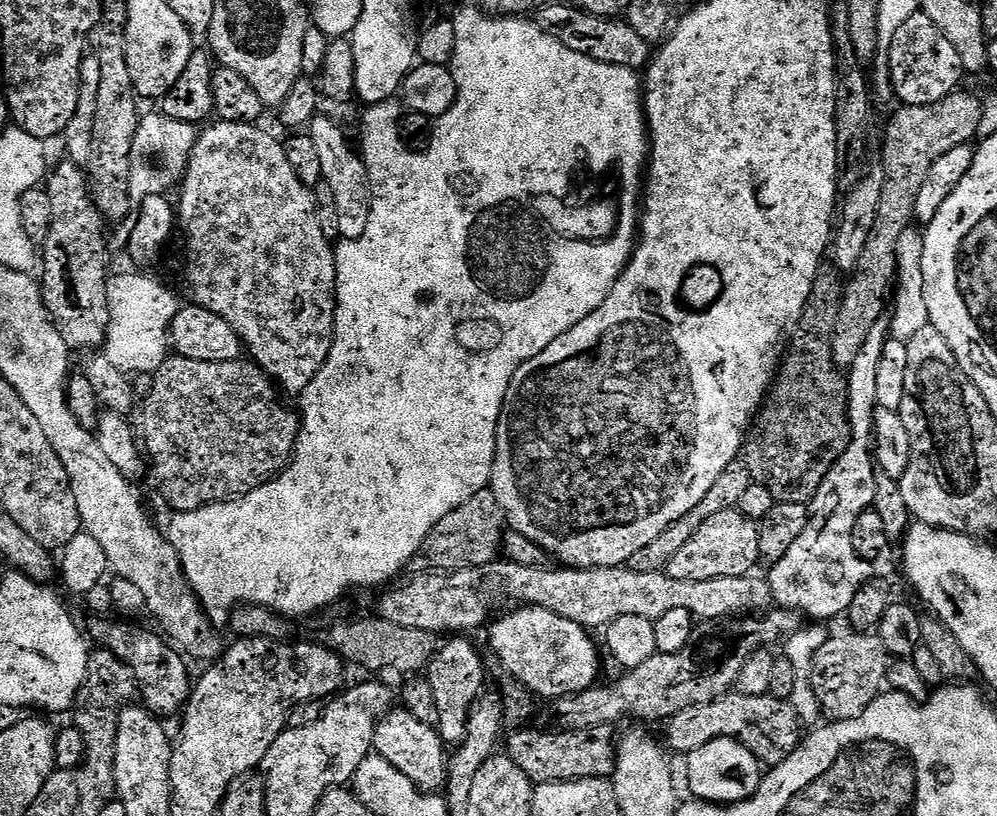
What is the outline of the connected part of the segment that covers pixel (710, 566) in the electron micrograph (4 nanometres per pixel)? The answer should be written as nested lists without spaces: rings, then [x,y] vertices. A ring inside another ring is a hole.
[[[729,510],[714,514],[714,518],[706,518],[694,534],[670,558],[666,569],[670,578],[685,580],[686,582],[706,582],[710,578],[738,578],[749,575],[755,564],[761,563],[760,551],[758,550],[758,534],[760,529],[757,521],[747,520],[740,510]]]

